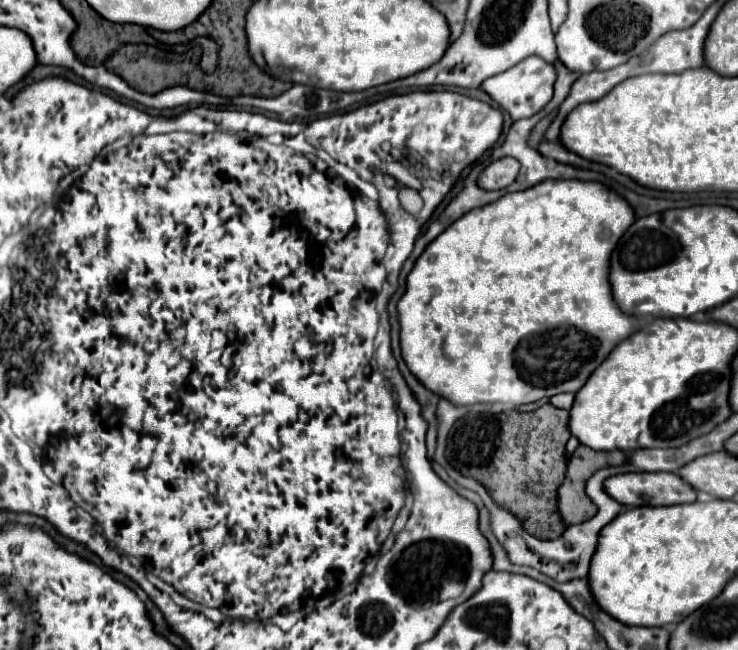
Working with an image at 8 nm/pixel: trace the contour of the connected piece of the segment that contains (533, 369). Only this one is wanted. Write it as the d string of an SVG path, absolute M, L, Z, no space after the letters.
M544 180L538 186L532 186L528 190L502 196L500 200L496 200L492 204L486 204L486 206L482 206L478 210L470 210L470 214L464 214L462 218L458 218L458 222L454 222L454 226L448 226L440 236L436 236L426 246L426 250L420 254L420 258L416 260L414 268L410 270L410 274L406 278L406 292L402 294L402 298L396 304L396 308L398 308L398 322L400 322L400 350L402 350L402 358L404 358L406 366L418 378L418 382L422 382L430 392L438 394L440 398L450 400L456 406L468 406L468 404L480 404L480 402L504 402L504 404L512 404L512 406L522 406L522 404L528 404L528 402L550 398L550 396L560 394L560 392L576 392L576 390L580 390L582 384L586 382L586 378L592 374L592 370L608 356L608 352L634 330L632 328L632 320L634 320L634 326L636 326L636 318L630 318L630 316L622 314L618 310L618 306L612 302L612 294L610 294L610 286L608 286L608 260L610 260L610 252L614 250L616 242L620 240L620 236L628 230L628 226L632 222L634 222L634 212L618 194L614 194L612 190L608 190L606 186L602 186L598 182L580 182L580 180Z

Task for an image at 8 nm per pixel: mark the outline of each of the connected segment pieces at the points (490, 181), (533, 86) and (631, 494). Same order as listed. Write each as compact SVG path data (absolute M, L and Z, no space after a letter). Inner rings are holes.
M500 158L488 164L478 176L478 188L482 190L502 190L510 186L520 170L520 162L516 158Z
M528 56L526 60L518 62L510 70L504 70L502 74L496 74L496 76L484 80L480 88L494 102L498 102L512 116L512 120L520 120L520 118L528 118L532 114L536 114L538 110L542 110L550 102L552 92L554 92L552 90L554 80L556 80L556 72L550 62L542 60L540 56Z
M670 472L618 474L604 482L604 490L624 506L670 506L696 500L696 490Z

